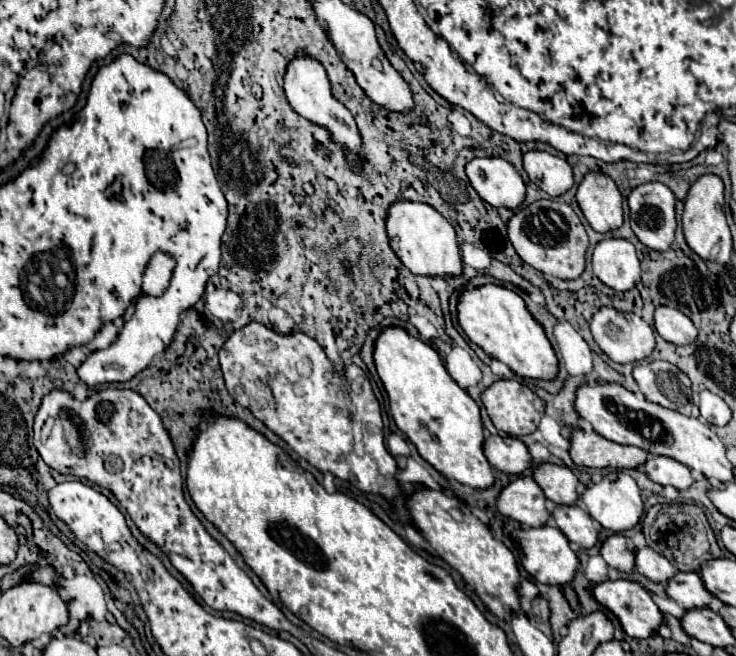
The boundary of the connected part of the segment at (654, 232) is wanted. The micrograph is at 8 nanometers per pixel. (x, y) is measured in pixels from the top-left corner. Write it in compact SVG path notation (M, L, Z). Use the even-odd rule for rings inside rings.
M646 182L636 186L630 196L628 196L628 206L630 206L630 226L638 240L652 248L652 250L668 250L670 244L674 242L674 230L676 230L676 212L674 212L674 194L670 192L668 186L660 182Z

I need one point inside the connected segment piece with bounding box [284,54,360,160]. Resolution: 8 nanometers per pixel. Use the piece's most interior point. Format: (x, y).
(307, 87)

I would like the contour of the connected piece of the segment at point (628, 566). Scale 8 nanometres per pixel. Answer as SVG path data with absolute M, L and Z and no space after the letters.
M622 534L608 536L600 546L600 554L608 562L608 566L612 566L620 572L632 572L634 570L632 552L636 552L636 546Z

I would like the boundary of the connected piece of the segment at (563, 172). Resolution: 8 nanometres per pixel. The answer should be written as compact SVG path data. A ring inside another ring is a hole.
M528 150L524 154L524 170L528 172L530 182L548 192L552 198L568 192L574 184L570 164L542 150Z

